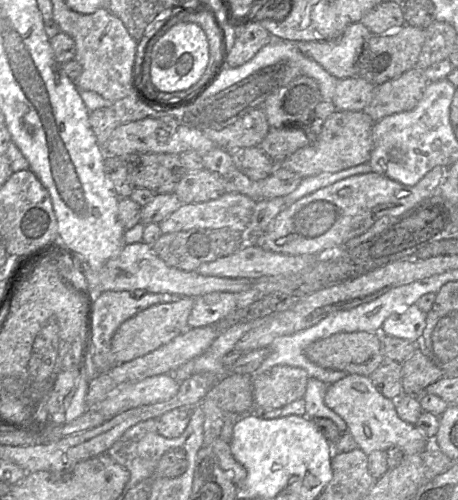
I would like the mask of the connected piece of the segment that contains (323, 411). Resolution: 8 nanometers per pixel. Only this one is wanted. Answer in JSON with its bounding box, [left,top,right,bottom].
[303,377,348,432]

